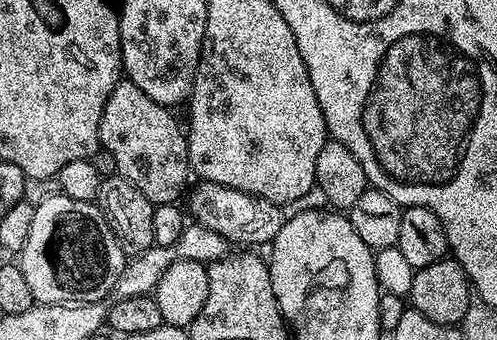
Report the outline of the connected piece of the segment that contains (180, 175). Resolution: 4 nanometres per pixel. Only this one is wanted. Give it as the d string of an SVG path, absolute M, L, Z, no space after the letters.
M127 79L120 80L114 87L114 91L110 91L110 99L106 99L106 107L102 111L101 146L105 150L108 148L113 163L120 168L117 169L119 176L134 183L134 187L138 187L138 191L142 191L142 195L146 195L146 199L150 199L155 206L179 202L181 200L179 197L185 196L190 185L190 182L188 183L188 177L190 178L188 139L182 125L180 129L172 113L175 112L169 106L154 103L154 99L150 99L150 95L142 91L142 87L138 87L133 81Z

